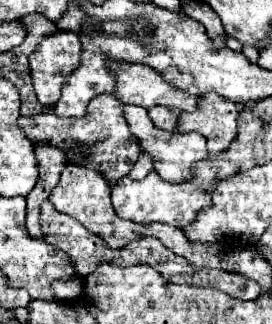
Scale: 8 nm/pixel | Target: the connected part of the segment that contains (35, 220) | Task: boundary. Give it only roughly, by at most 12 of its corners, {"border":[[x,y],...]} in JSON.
{"border":[[46,143],[36,145],[38,183],[28,193],[26,227],[40,231],[40,205],[56,187],[66,157]]}

